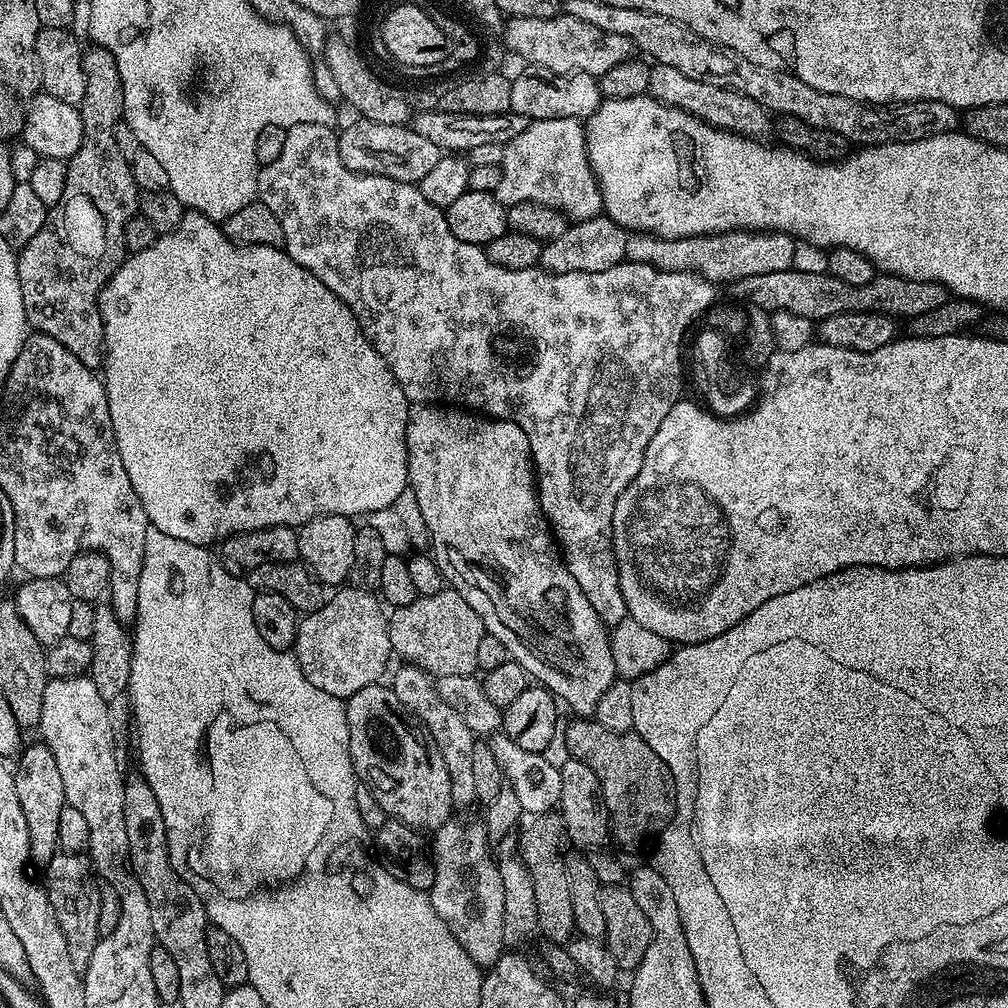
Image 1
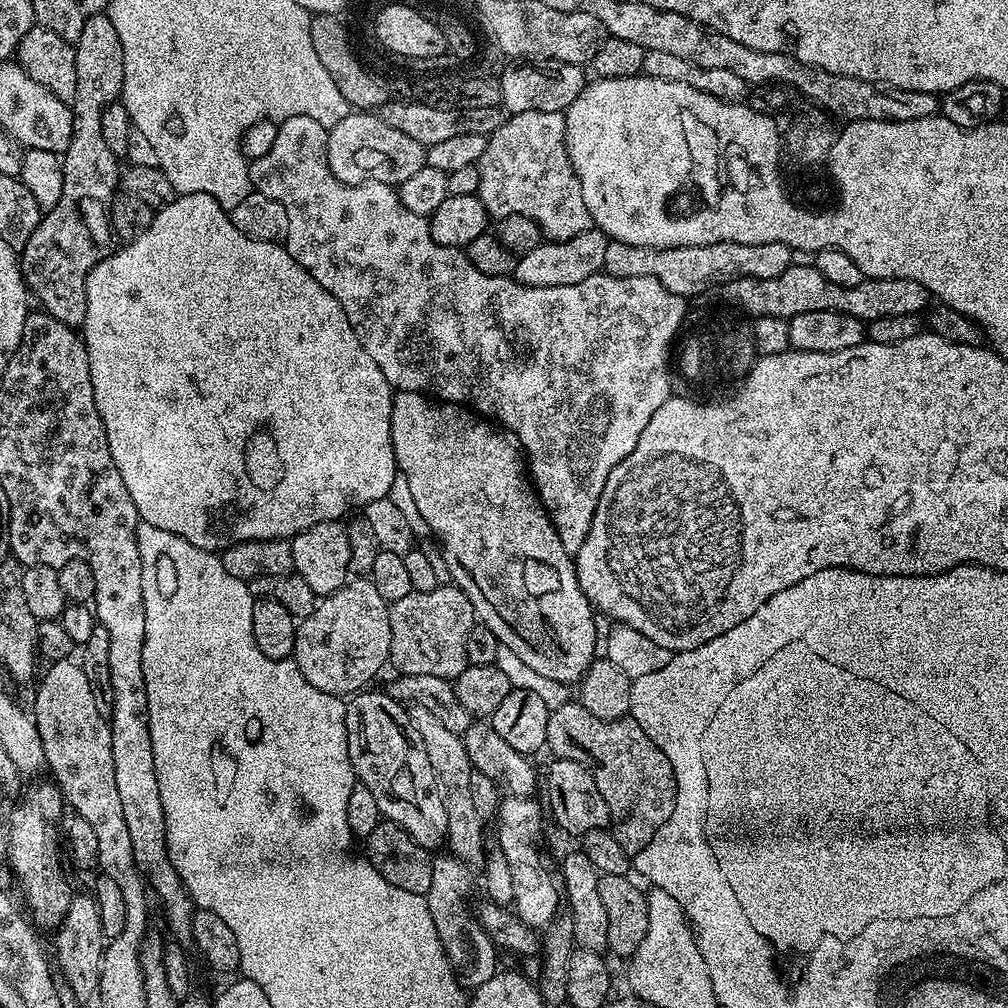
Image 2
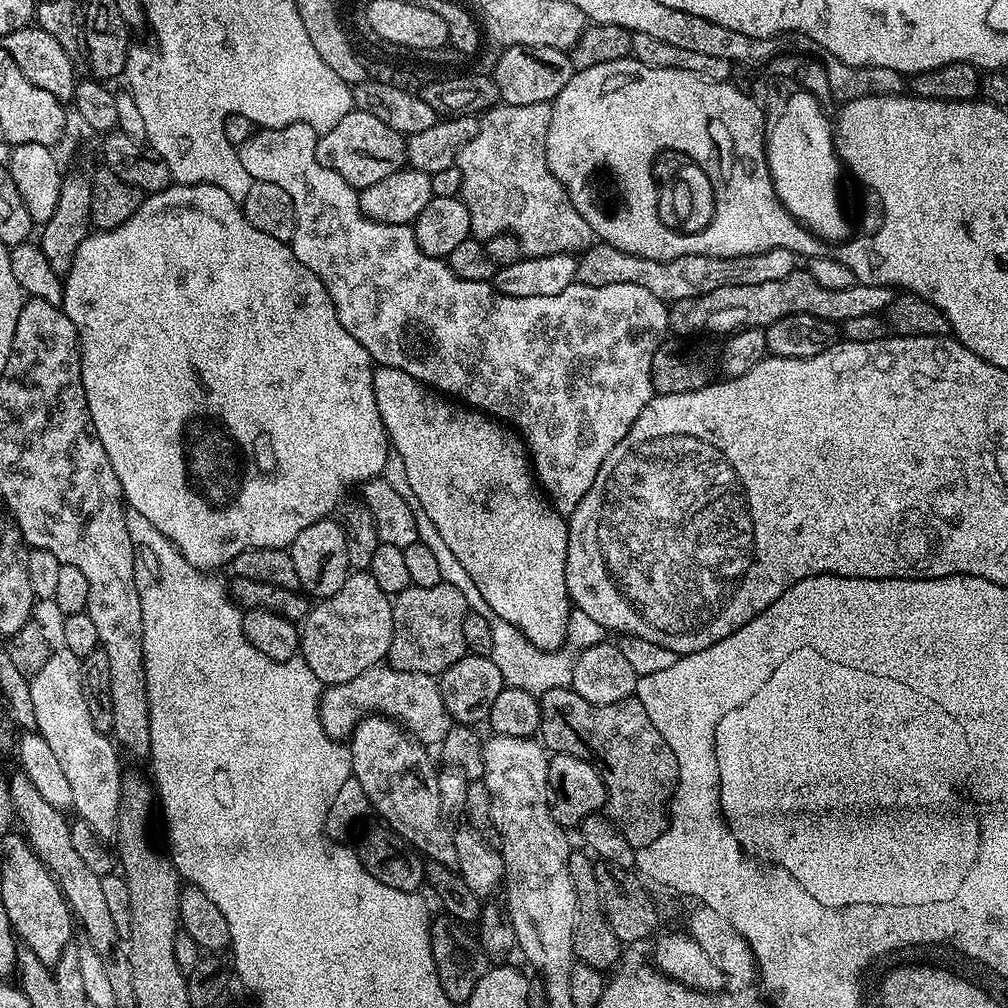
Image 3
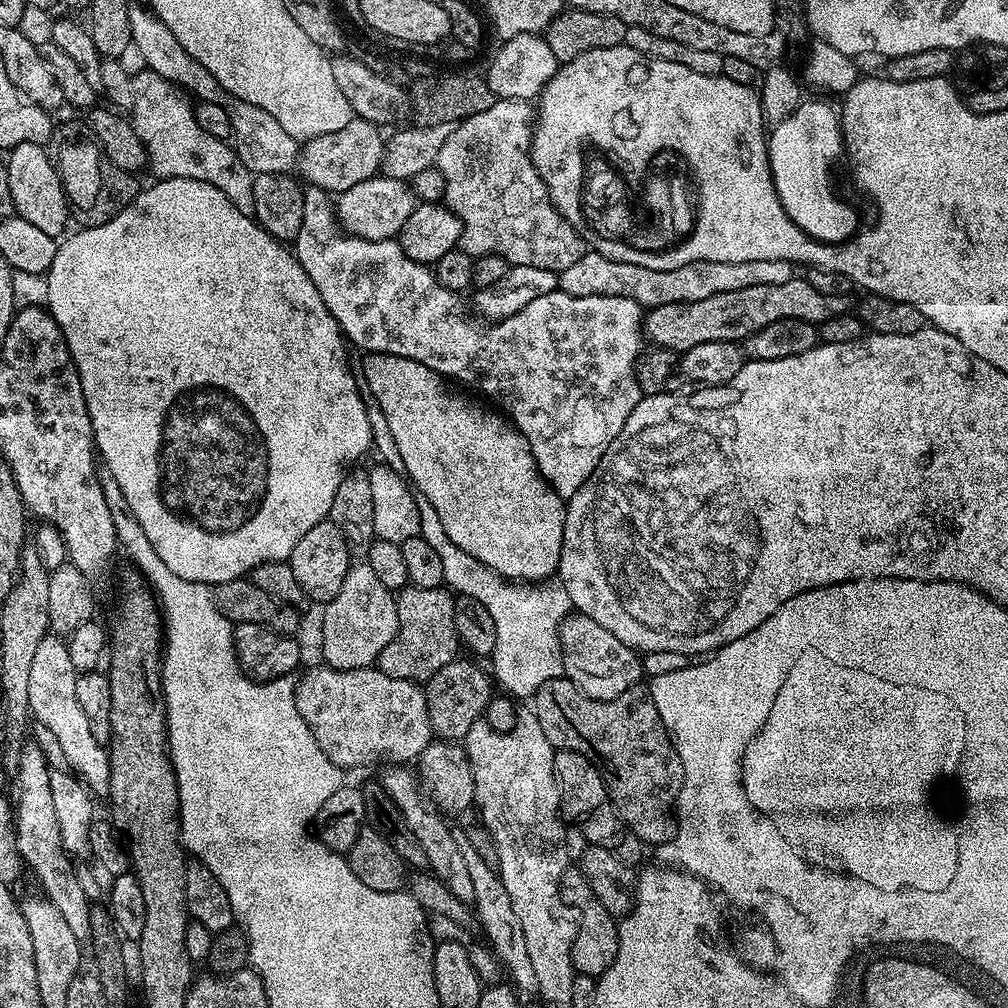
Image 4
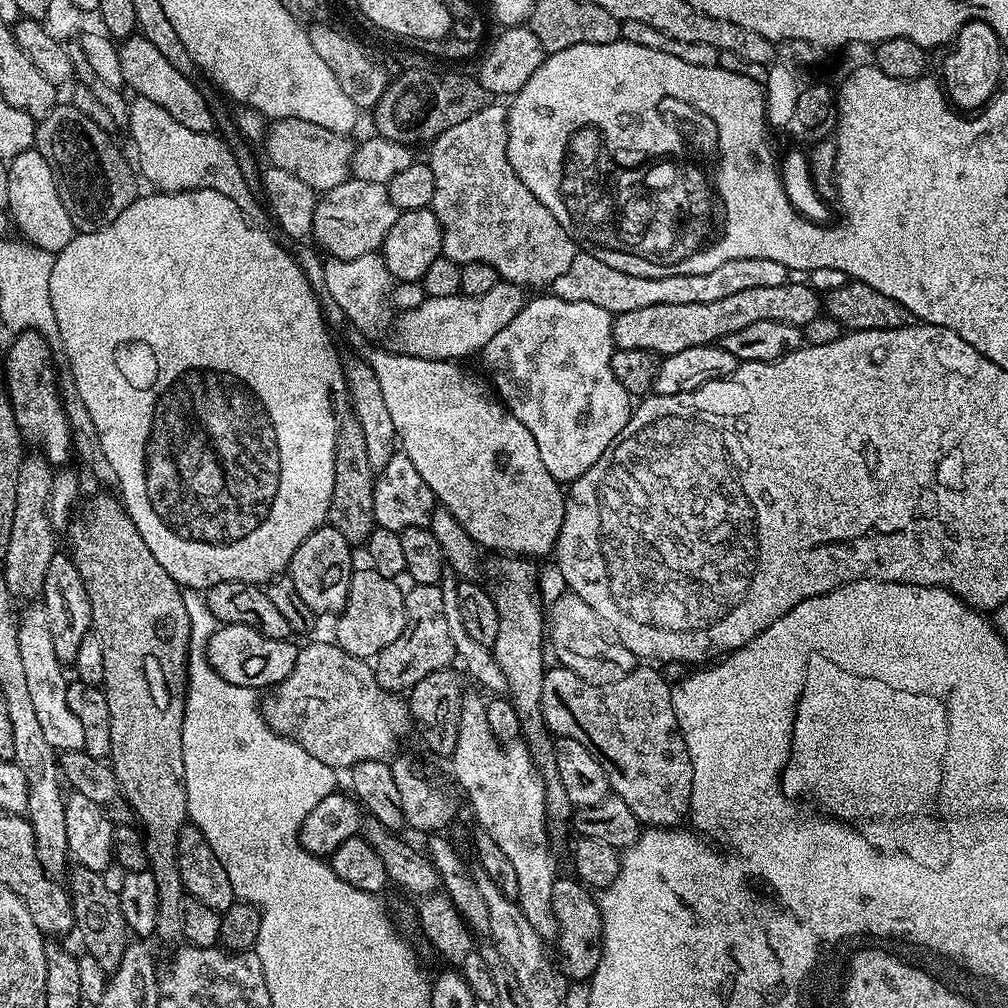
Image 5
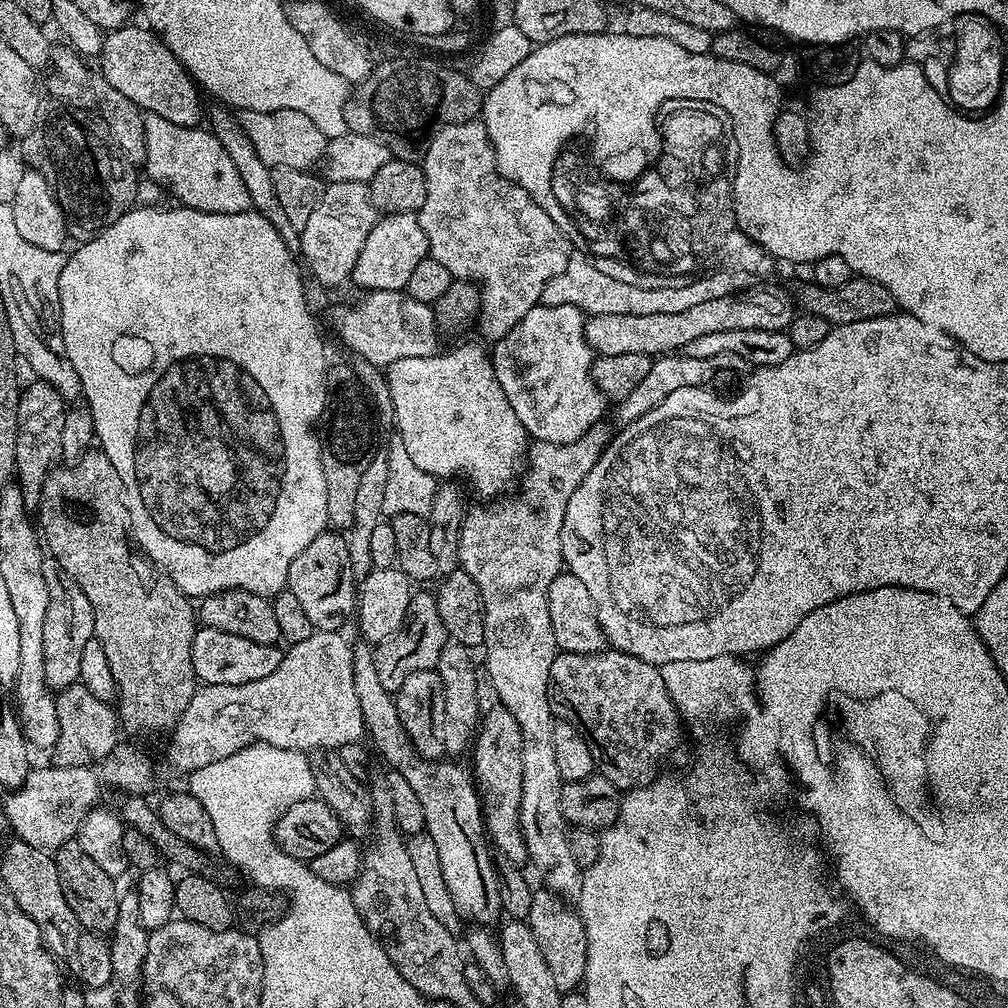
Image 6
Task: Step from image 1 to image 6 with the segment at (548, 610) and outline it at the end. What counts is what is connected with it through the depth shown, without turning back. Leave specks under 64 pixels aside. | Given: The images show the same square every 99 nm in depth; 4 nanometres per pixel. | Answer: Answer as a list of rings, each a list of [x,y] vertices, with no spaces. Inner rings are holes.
[[[460,344],[453,352],[444,350],[437,355],[427,356],[426,358],[398,358],[398,362],[387,365],[386,375],[390,398],[393,400],[394,428],[400,431],[397,432],[398,438],[405,444],[411,461],[415,462],[418,468],[435,478],[458,478],[454,476],[461,476],[462,479],[468,480],[469,486],[478,495],[488,496],[484,498],[500,498],[505,494],[511,493],[517,487],[518,481],[521,479],[526,467],[526,453],[530,447],[530,437],[522,426],[522,422],[518,422],[518,414],[514,414],[514,406],[510,406],[510,401],[506,399],[506,394],[502,394],[502,386],[494,374],[492,357],[485,349],[483,352],[476,344]]]

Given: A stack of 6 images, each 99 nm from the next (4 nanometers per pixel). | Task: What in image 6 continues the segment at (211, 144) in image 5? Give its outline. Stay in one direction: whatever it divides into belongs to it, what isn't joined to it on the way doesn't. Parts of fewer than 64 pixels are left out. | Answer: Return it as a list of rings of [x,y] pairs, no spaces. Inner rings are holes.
[[[144,112],[142,167],[152,180],[141,179],[137,183],[136,199],[141,205],[159,205],[163,201],[160,199],[164,196],[165,188],[176,199],[173,201],[194,210],[238,214],[252,208],[250,194],[246,192],[234,162],[230,162],[230,154],[226,154],[226,150],[222,150],[222,142],[218,142],[218,138],[203,127],[174,126],[174,122],[158,118],[158,114]]]

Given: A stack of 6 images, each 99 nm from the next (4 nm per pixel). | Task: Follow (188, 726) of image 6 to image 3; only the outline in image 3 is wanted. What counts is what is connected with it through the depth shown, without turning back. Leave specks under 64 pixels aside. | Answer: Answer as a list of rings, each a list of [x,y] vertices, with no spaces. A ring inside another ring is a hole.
[[[377,666],[350,678],[350,682],[325,687],[320,694],[320,721],[332,740],[341,742],[351,737],[352,731],[365,716],[379,714],[395,720],[425,746],[443,745],[446,734],[454,727],[442,702],[437,677],[403,672],[391,666]]]

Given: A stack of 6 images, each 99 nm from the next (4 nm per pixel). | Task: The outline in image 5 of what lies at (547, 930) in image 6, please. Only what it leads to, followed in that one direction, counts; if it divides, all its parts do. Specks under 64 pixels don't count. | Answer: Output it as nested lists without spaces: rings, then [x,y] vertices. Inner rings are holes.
[[[558,878],[552,887],[552,914],[556,919],[556,960],[572,982],[591,981],[600,961],[600,913],[593,893],[579,879]]]

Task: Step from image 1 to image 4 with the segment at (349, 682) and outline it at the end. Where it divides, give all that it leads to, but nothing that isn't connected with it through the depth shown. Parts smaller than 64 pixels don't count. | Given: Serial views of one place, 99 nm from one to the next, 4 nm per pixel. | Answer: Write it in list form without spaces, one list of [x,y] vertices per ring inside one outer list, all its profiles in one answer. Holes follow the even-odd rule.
[[[356,562],[349,567],[342,590],[338,590],[323,608],[320,652],[324,655],[323,663],[329,668],[358,670],[373,667],[398,630],[398,606],[393,589],[382,586],[382,581],[367,562]]]

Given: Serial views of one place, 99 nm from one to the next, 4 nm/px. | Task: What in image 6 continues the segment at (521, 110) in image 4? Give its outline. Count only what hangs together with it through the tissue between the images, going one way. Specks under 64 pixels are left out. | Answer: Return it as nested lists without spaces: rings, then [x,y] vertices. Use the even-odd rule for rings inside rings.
[[[479,119],[441,128],[428,142],[422,167],[426,174],[426,202],[422,202],[418,215],[422,234],[426,234],[428,254],[442,262],[453,278],[471,280],[482,286],[478,313],[480,332],[488,342],[501,340],[518,326],[518,322],[522,322],[522,318],[526,318],[535,304],[540,303],[546,282],[568,268],[570,242],[554,218],[550,218],[550,214],[546,214],[526,190],[500,173],[494,146],[486,126]]]

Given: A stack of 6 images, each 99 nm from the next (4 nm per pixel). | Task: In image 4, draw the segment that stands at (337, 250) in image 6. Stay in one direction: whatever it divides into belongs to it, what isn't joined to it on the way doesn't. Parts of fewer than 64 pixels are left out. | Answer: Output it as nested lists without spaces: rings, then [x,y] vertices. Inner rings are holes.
[[[377,174],[371,180],[358,182],[358,186],[350,186],[350,190],[339,193],[334,207],[336,219],[347,235],[363,240],[390,240],[399,237],[402,226],[406,226],[406,218],[410,218],[417,203],[416,196],[405,181]]]

